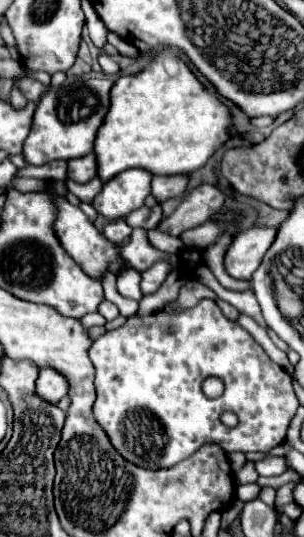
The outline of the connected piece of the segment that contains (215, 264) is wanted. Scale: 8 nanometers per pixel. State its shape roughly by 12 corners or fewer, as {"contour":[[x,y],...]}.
{"contour":[[223,234],[204,251],[206,265],[221,286],[249,290],[251,284],[227,274],[224,253],[232,242]]}

